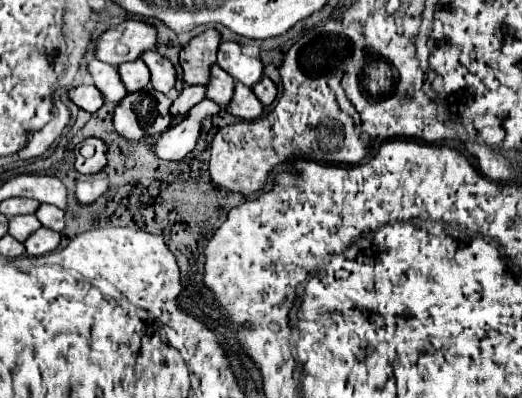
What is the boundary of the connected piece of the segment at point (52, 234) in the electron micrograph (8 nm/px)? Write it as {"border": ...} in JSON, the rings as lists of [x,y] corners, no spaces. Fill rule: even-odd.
{"border":[[[41,227],[29,235],[29,239],[25,241],[25,249],[27,255],[45,255],[51,253],[59,245],[59,241],[61,241],[61,233]]]}

